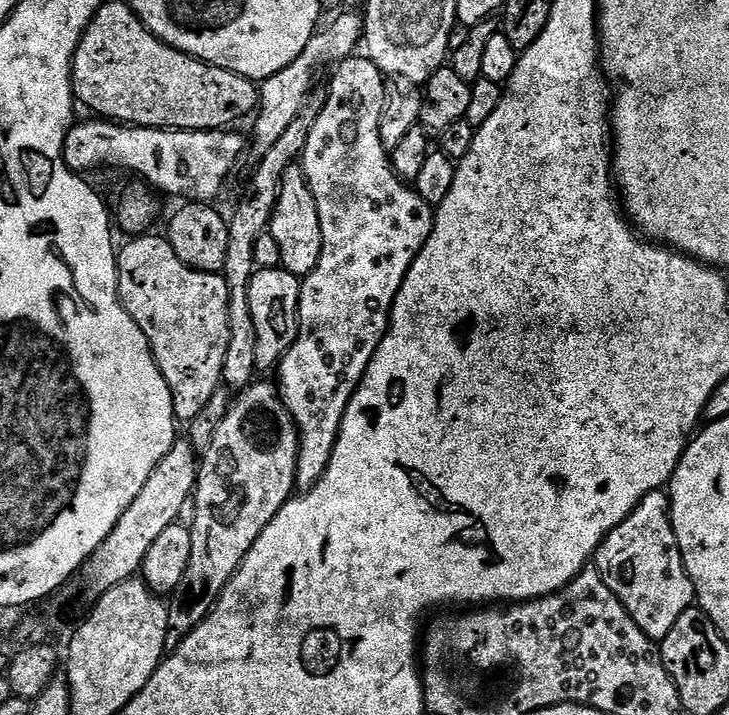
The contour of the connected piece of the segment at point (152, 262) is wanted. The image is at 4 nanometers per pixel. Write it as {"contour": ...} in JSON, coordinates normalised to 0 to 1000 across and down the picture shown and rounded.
{"contour":[[[192,327],[177,338],[171,347],[163,348],[159,359],[159,382],[162,383],[162,406],[165,407],[165,420],[170,425],[170,432],[178,439],[178,445],[184,445],[184,450],[189,450],[189,456],[195,462],[195,467],[200,467],[204,484],[209,485],[209,499],[214,503],[214,510],[219,515],[222,529],[228,529],[228,540],[236,552],[236,566],[239,568],[239,579],[243,589],[261,590],[277,573],[277,568],[283,568],[283,562],[288,562],[289,552],[294,545],[299,545],[305,540],[305,512],[310,506],[310,478],[316,478],[316,417],[313,415],[313,401],[307,393],[306,385],[295,380],[273,380],[261,372],[255,372],[246,361],[244,355],[239,355],[239,344],[233,344],[233,338],[224,329],[209,330],[210,327]]]}

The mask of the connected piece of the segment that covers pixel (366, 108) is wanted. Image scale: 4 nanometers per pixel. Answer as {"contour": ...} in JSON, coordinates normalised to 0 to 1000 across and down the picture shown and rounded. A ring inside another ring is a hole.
{"contour":[[[484,76],[476,84],[465,85],[460,91],[461,102],[455,106],[455,119],[447,123],[450,141],[442,148],[442,159],[436,159],[436,171],[431,171],[431,182],[425,182],[425,193],[420,199],[420,210],[414,220],[417,246],[422,250],[425,271],[431,271],[431,283],[436,288],[436,310],[442,327],[442,355],[436,361],[436,372],[431,372],[428,382],[416,387],[412,399],[412,460],[406,464],[406,477],[398,484],[395,494],[384,502],[381,522],[384,520],[384,537],[381,547],[390,571],[401,582],[406,593],[406,603],[412,606],[412,628],[409,629],[409,646],[406,648],[406,676],[413,684],[429,683],[447,663],[447,652],[455,639],[455,631],[461,622],[461,614],[469,596],[469,585],[475,579],[475,568],[480,568],[480,557],[486,557],[488,541],[497,534],[502,517],[508,512],[508,501],[513,501],[513,490],[524,478],[524,473],[532,460],[532,445],[538,439],[538,429],[543,421],[546,406],[568,366],[568,361],[579,350],[579,344],[590,333],[593,326],[593,309],[595,306],[594,287],[586,285],[571,270],[569,262],[561,260],[556,253],[547,252],[538,235],[534,214],[524,204],[524,187],[521,186],[521,166],[524,165],[524,148],[529,138],[529,108],[527,102],[508,87],[498,76]]]}

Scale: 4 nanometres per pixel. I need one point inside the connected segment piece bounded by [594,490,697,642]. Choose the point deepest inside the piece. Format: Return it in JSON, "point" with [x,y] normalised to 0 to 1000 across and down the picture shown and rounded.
{"point":[878,783]}

